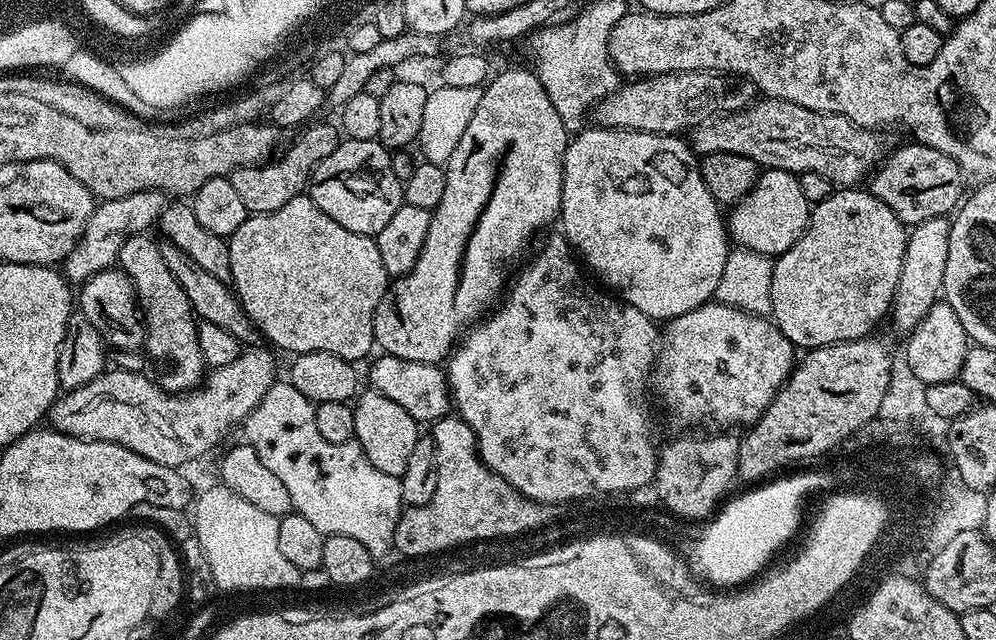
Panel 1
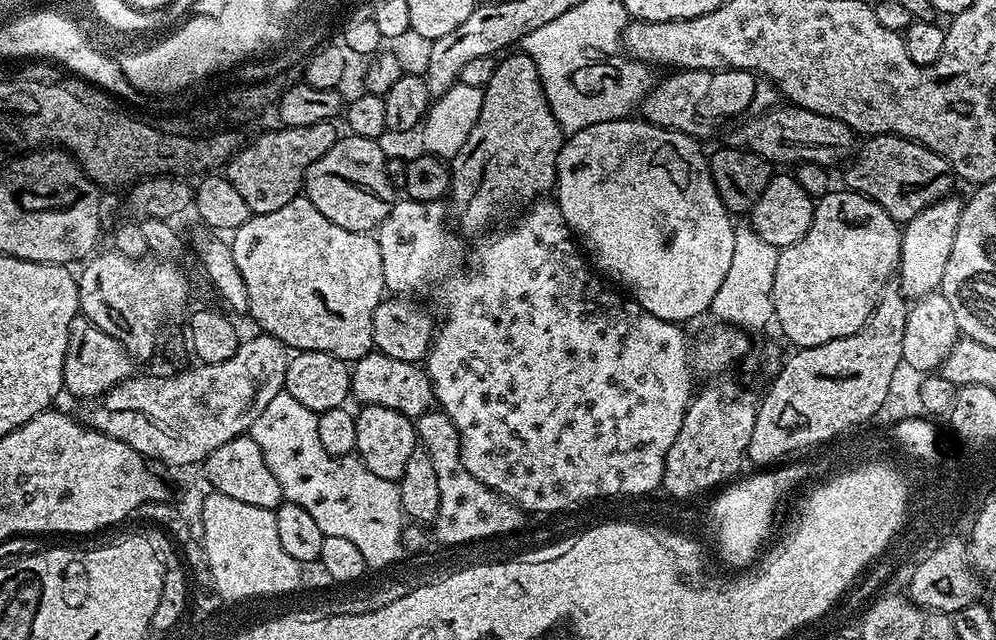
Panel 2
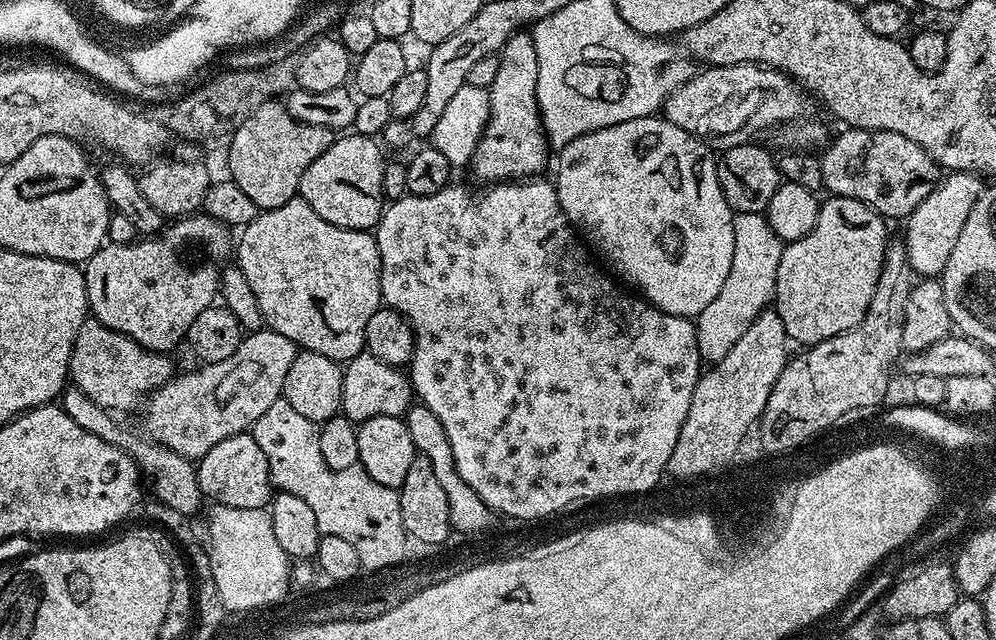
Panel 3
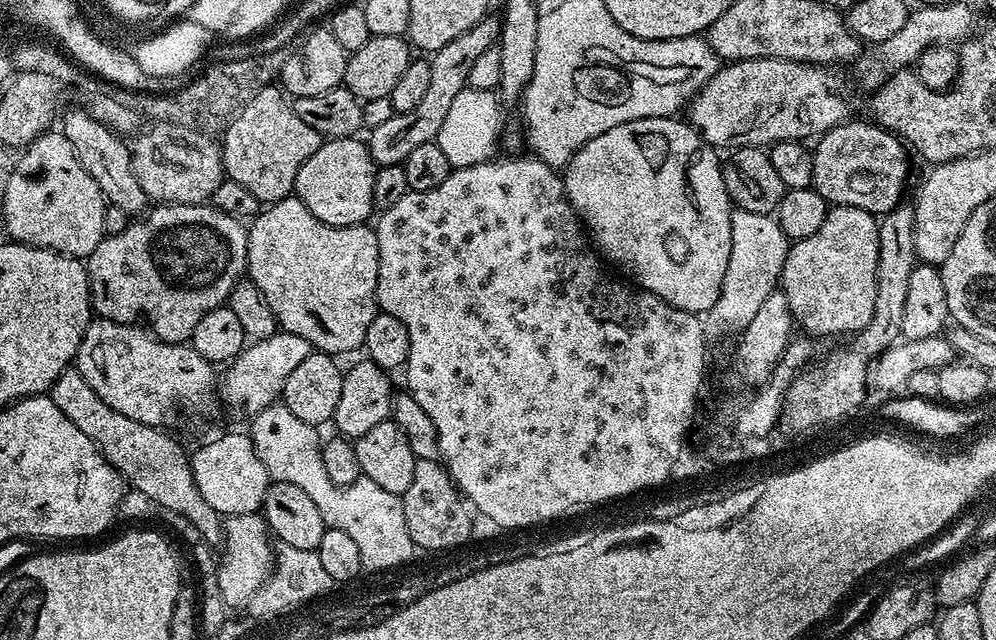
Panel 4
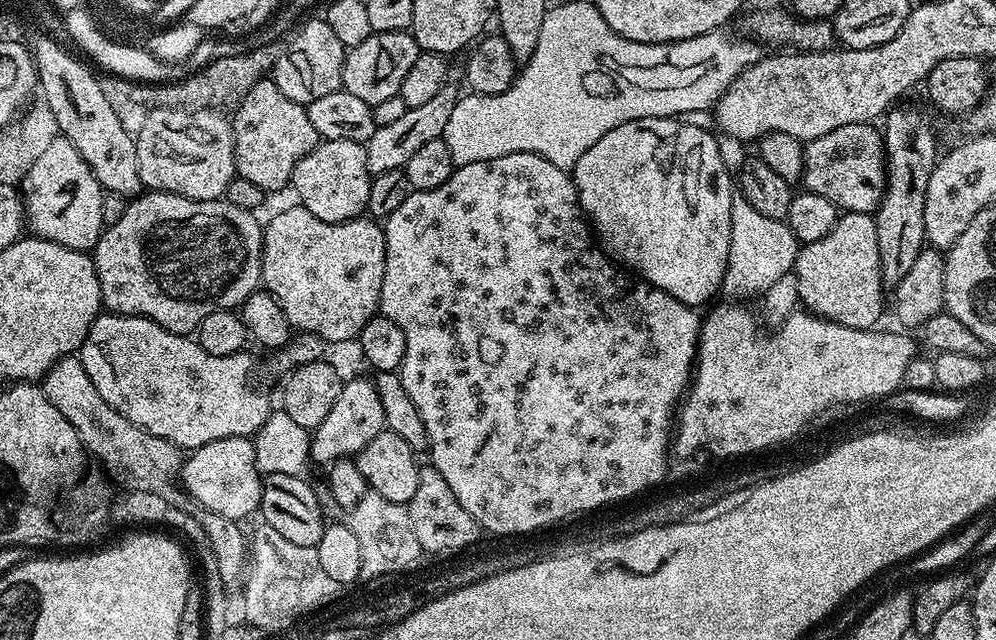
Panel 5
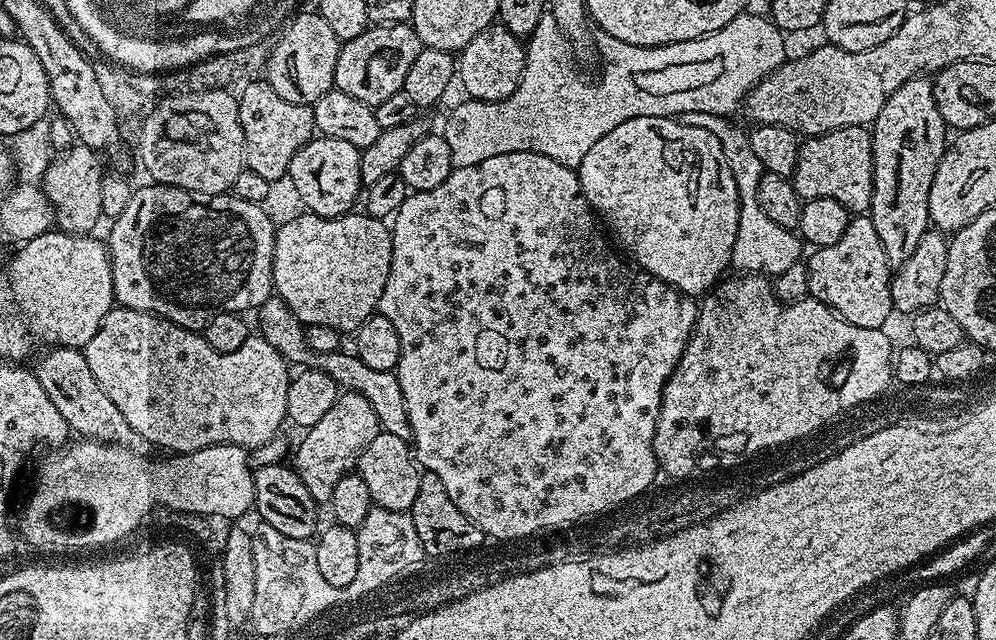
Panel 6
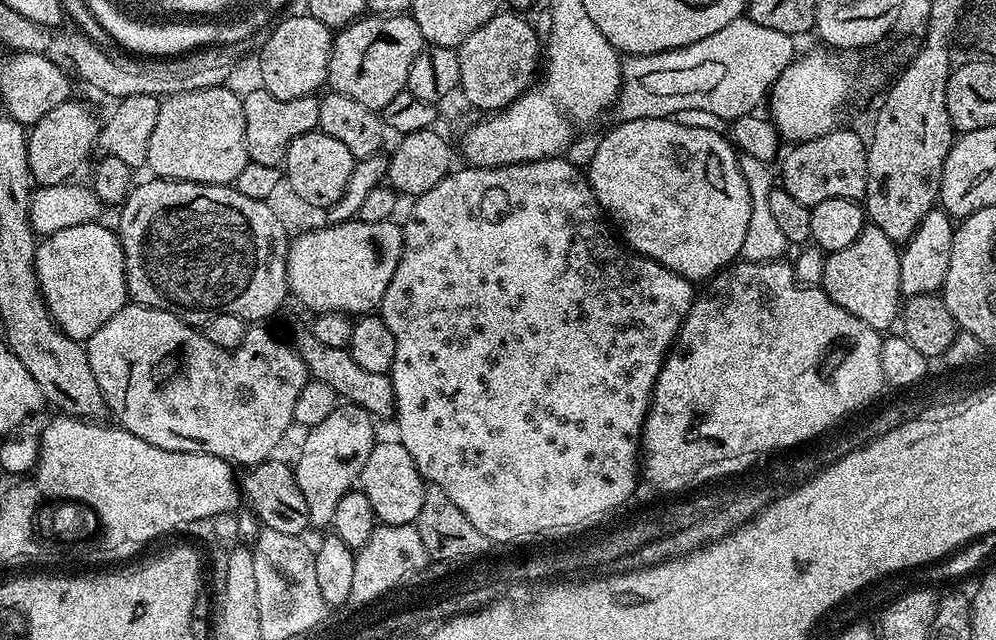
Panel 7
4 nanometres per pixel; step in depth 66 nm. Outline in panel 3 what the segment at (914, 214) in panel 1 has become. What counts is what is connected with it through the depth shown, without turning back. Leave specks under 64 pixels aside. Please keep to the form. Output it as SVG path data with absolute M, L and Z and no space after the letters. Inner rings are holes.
M845 127L841 136L833 135L830 143L820 156L822 166L822 182L824 188L833 196L842 198L858 198L858 202L866 202L875 212L885 218L900 216L906 218L934 190L942 179L940 165L918 146L918 142L910 142L910 138L902 138L902 134L894 134L890 130L866 130L865 128Z

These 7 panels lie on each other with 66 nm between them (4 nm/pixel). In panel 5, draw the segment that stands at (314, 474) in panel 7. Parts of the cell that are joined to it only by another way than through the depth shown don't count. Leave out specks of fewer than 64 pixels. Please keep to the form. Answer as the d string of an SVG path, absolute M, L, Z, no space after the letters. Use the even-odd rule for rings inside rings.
M371 379L368 380L348 380L341 383L338 390L338 399L334 402L330 414L322 418L322 422L314 429L310 436L310 460L313 465L324 464L331 466L338 460L355 457L356 453L361 452L369 442L378 438L378 434L385 431L386 425L382 414L382 400L378 398L378 390Z

